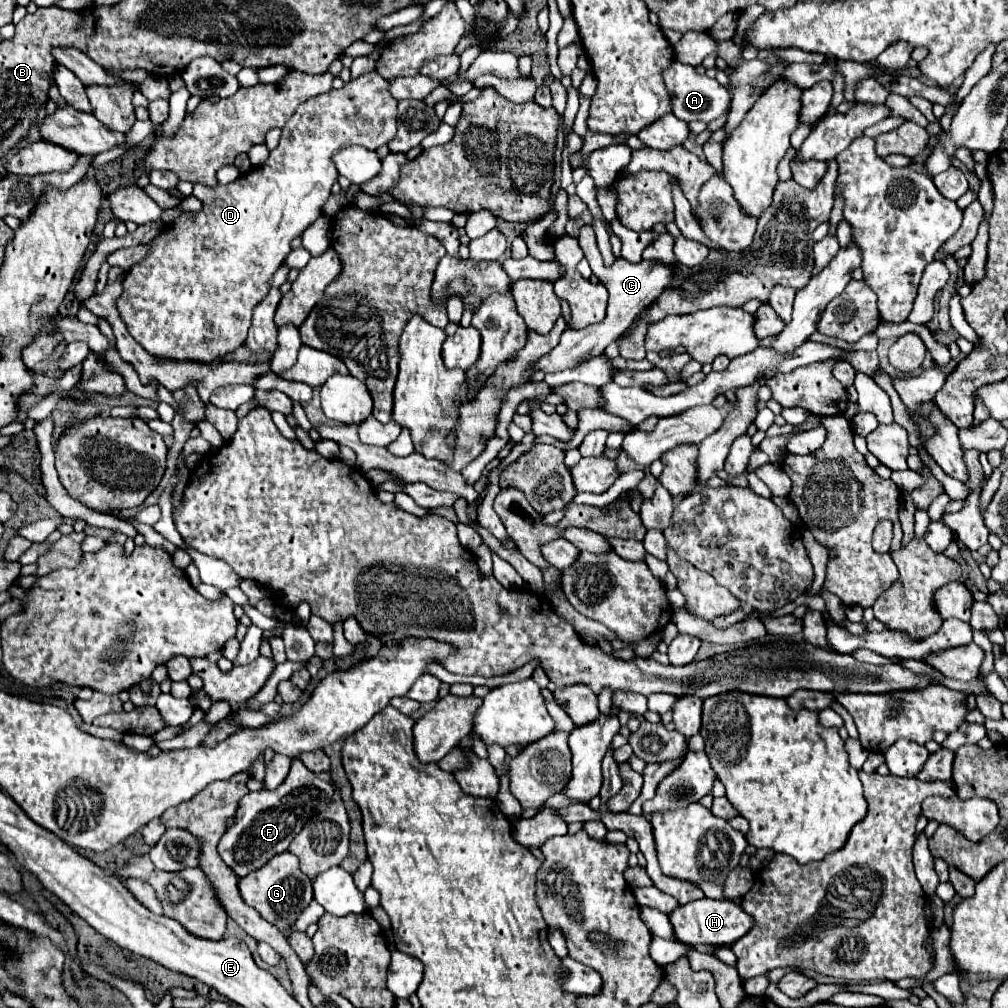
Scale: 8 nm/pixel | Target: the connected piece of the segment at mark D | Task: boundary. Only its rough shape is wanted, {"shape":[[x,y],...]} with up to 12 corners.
{"shape":[[376,71],[304,101],[266,163],[176,217],[116,301],[154,357],[246,341],[334,155],[396,135]]}

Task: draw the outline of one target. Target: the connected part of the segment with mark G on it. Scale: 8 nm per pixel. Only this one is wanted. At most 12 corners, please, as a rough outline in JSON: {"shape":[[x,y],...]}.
{"shape":[[288,851],[242,877],[242,899],[280,931],[312,901]]}

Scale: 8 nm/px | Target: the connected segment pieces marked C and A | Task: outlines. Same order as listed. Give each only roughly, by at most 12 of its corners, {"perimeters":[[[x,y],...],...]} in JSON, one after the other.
{"perimeters":[[[592,225],[578,243],[610,291],[606,319],[566,329],[534,369],[598,357],[676,277],[676,265],[616,259],[606,269]],[[674,61],[666,87],[674,115],[710,123],[730,109],[716,79]]]}

